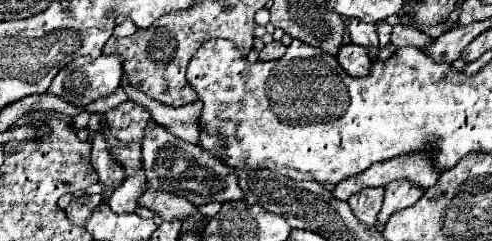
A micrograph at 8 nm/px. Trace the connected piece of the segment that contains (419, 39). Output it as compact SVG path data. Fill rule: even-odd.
M394 25L392 27L392 35L390 35L390 45L394 45L396 49L398 47L424 47L428 45L430 37L414 27L404 27L404 25Z

